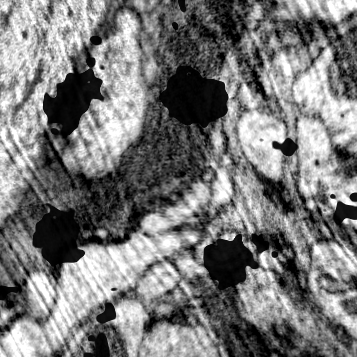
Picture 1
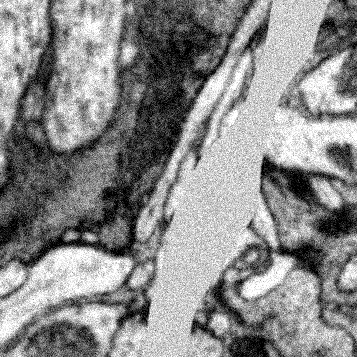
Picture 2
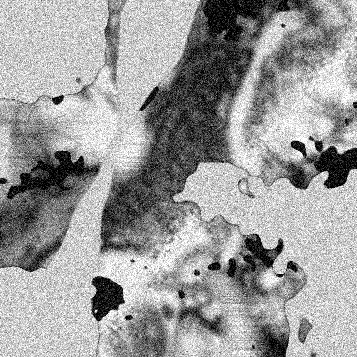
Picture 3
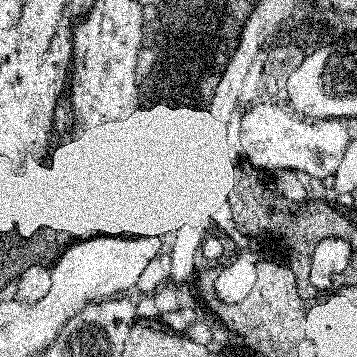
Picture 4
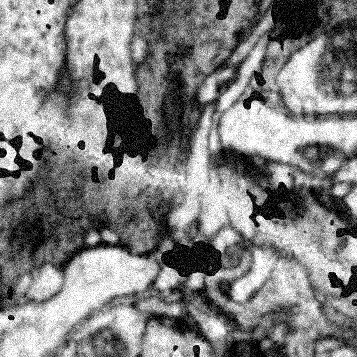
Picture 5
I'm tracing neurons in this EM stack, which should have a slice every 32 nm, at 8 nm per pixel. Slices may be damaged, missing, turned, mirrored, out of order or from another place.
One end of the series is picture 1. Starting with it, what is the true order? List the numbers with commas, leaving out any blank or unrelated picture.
1, 3, 4, 2, 5

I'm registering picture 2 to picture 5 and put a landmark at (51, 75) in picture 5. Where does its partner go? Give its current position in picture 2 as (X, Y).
(34, 58)

